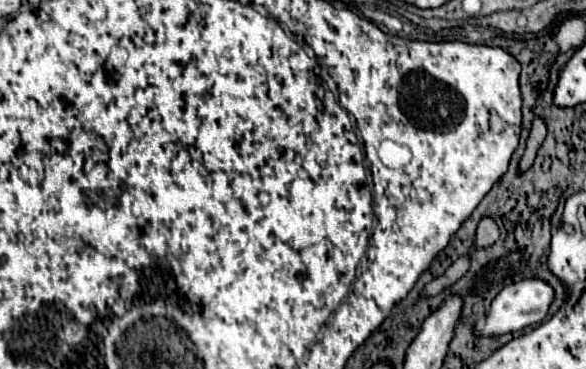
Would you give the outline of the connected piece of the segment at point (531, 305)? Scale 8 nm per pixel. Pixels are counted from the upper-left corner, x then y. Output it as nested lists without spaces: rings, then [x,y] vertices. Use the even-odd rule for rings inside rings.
[[[529,278],[529,280],[521,280],[521,282],[515,282],[511,286],[505,286],[497,298],[493,300],[491,304],[491,312],[487,316],[487,322],[479,328],[475,326],[475,330],[479,334],[505,334],[505,332],[515,332],[515,330],[523,330],[525,326],[531,326],[531,324],[537,324],[541,322],[547,312],[549,312],[549,306],[551,302],[555,300],[555,290],[549,282],[541,280],[541,278]]]

